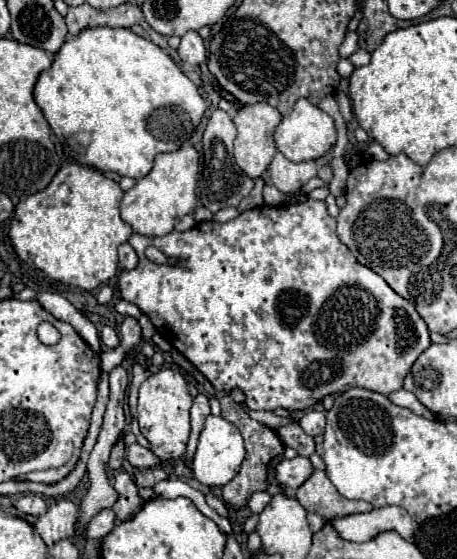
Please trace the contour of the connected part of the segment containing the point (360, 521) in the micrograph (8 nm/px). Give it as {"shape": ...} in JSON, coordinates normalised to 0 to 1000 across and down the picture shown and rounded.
{"shape":[[[873,905],[821,909],[799,919],[764,919],[751,927],[724,927],[716,934],[729,941],[742,962],[764,970],[807,970],[847,948],[864,948],[886,966],[904,966],[904,952],[912,945],[895,916]]]}

